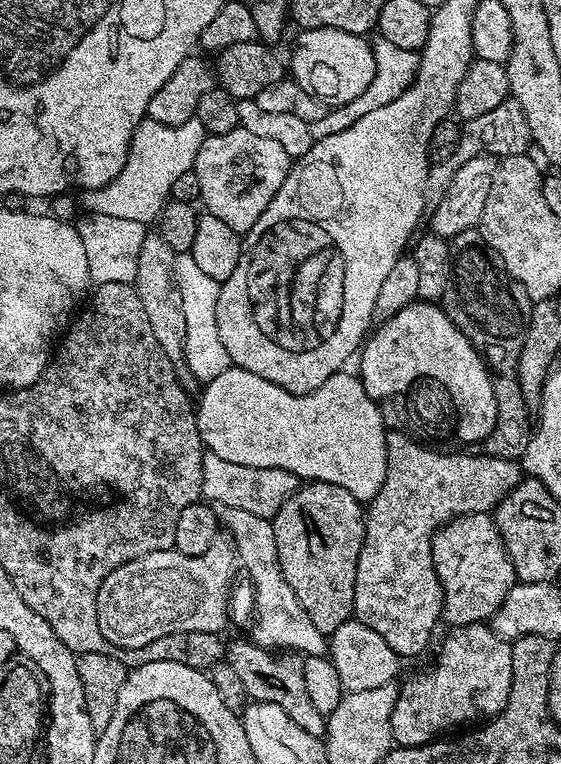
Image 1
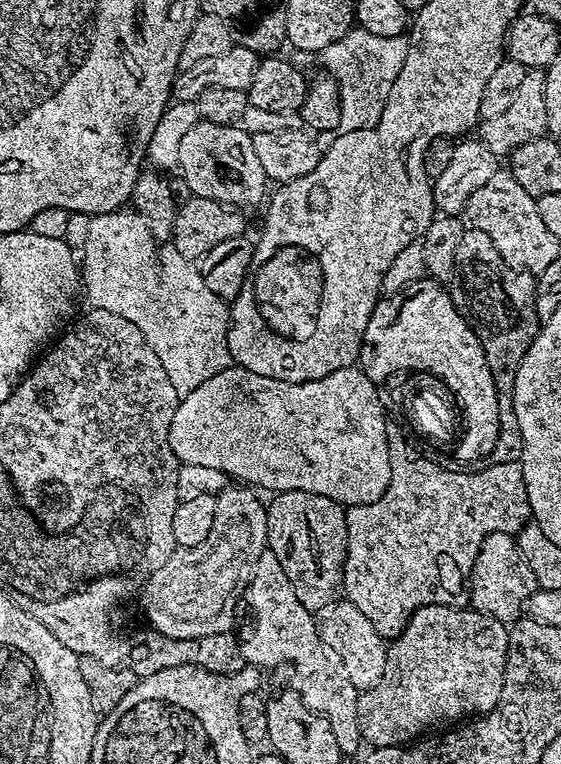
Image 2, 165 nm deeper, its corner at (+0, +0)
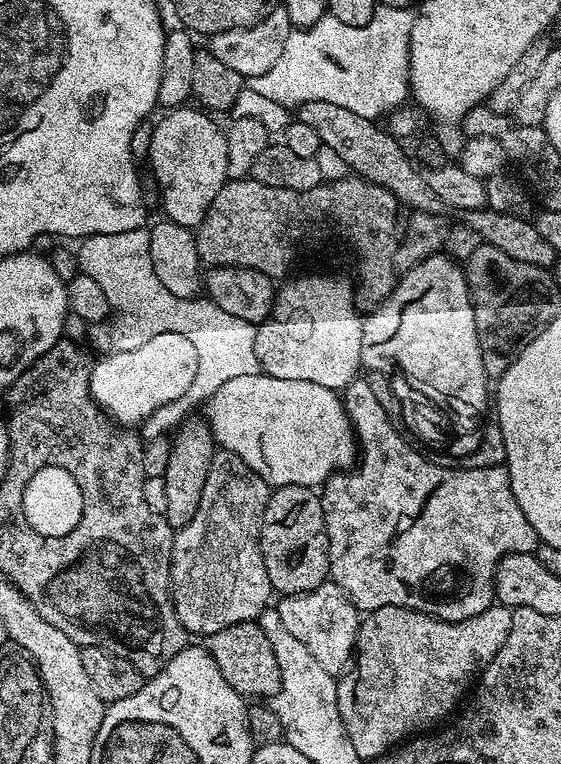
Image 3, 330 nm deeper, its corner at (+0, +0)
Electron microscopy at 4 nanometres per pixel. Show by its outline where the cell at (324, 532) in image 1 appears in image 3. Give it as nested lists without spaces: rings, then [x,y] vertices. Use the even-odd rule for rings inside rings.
[[[282,486],[268,497],[260,527],[260,549],[272,591],[297,596],[329,579],[326,522],[319,495],[306,486]]]

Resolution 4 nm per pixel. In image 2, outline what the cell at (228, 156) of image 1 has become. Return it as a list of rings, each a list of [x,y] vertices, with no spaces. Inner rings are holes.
[[[200,120],[183,137],[177,162],[178,173],[193,196],[231,204],[241,210],[248,210],[251,204],[265,203],[270,188],[269,178],[258,162],[251,135],[239,126],[218,126],[214,122]]]

